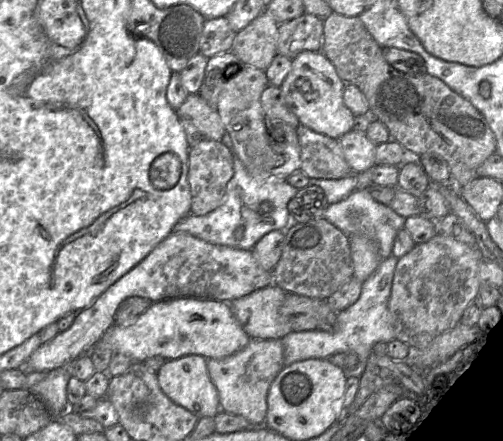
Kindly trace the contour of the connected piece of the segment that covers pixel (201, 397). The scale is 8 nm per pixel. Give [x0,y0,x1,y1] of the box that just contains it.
[157,355,220,418]

